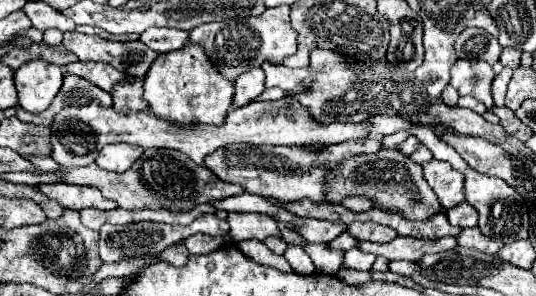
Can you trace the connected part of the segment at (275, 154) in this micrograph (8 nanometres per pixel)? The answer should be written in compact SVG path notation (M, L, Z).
M375 115L368 120L370 132L362 140L350 140L336 146L330 146L322 152L314 152L310 148L300 146L250 146L250 144L230 144L218 148L210 156L206 156L204 166L210 168L220 180L240 184L244 192L258 194L266 198L274 198L280 202L292 202L310 198L316 202L324 202L324 170L334 168L336 164L344 162L346 158L362 152L378 152L382 148L382 136L398 130L408 131L410 121L400 116Z

